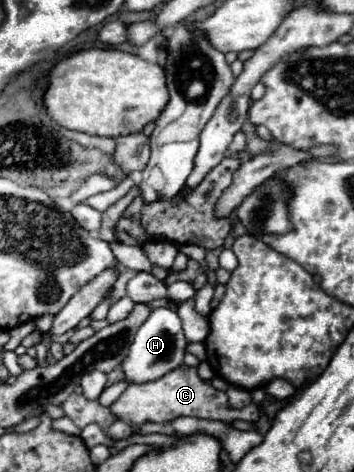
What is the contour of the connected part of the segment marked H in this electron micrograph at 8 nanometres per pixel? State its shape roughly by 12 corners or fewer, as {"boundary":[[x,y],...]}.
{"boundary":[[151,310],[123,362],[141,384],[183,364],[179,314]]}

